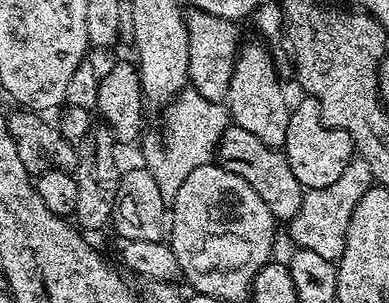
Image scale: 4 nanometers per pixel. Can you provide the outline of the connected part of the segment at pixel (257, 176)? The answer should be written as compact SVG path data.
M231 124L220 139L217 149L218 165L223 166L229 172L241 176L253 188L261 200L269 208L269 212L280 223L287 224L297 212L303 203L305 188L293 176L293 168L289 168L289 160L282 149L267 146L253 132L247 132L245 128Z

